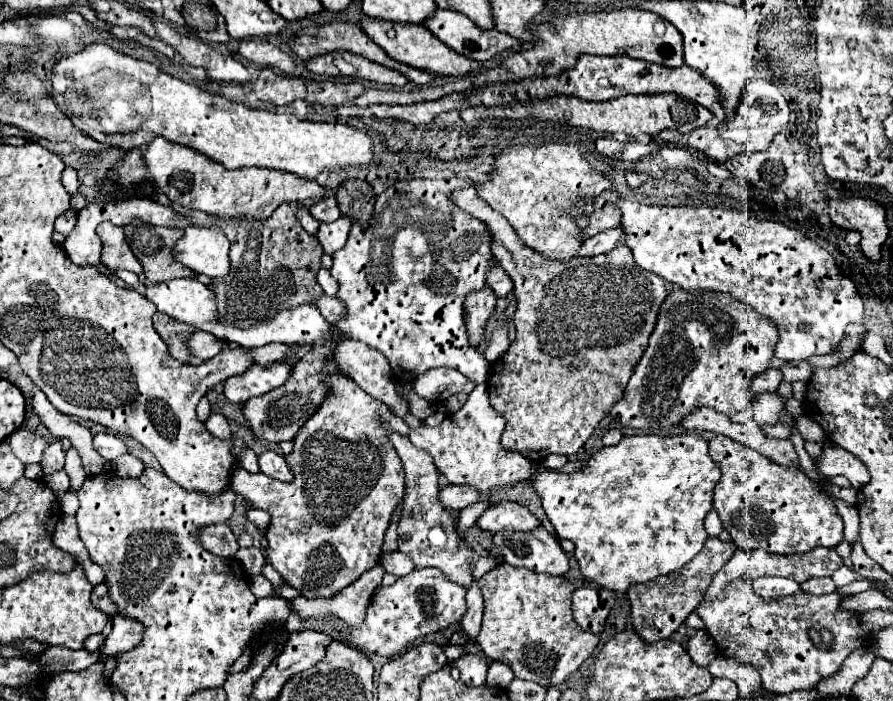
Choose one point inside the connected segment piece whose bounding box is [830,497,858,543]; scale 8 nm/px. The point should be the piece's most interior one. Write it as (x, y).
(848, 512)

